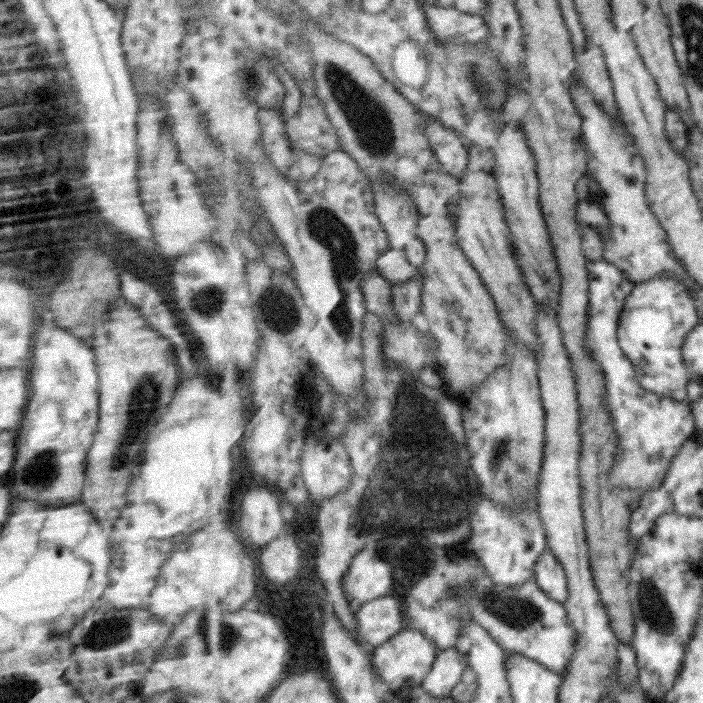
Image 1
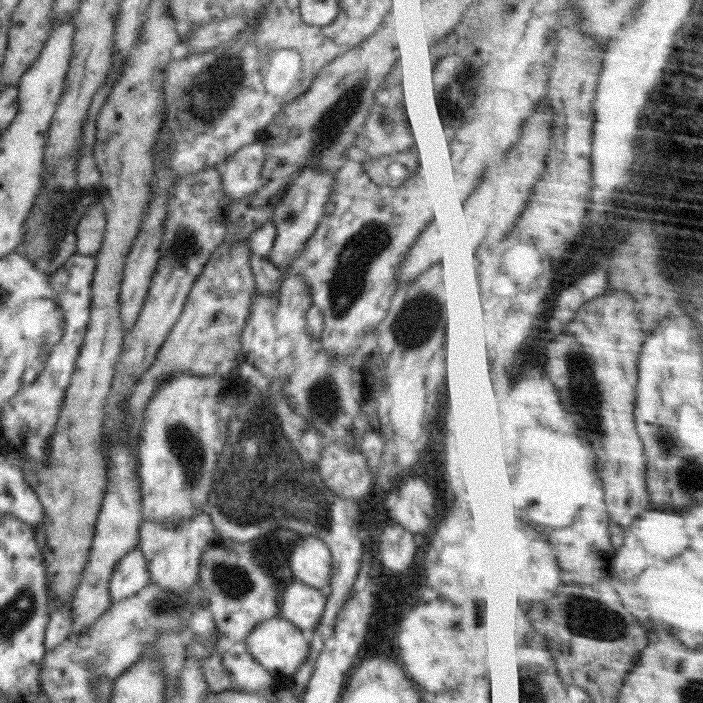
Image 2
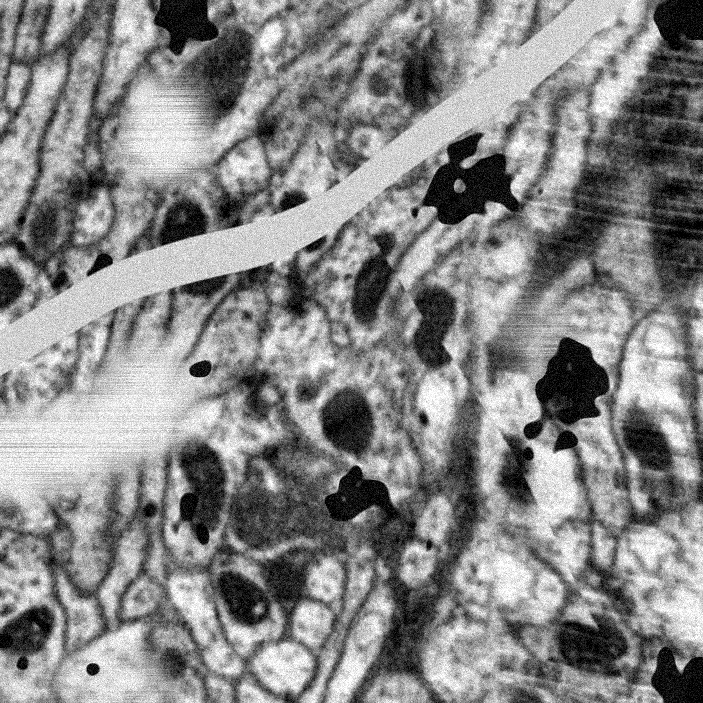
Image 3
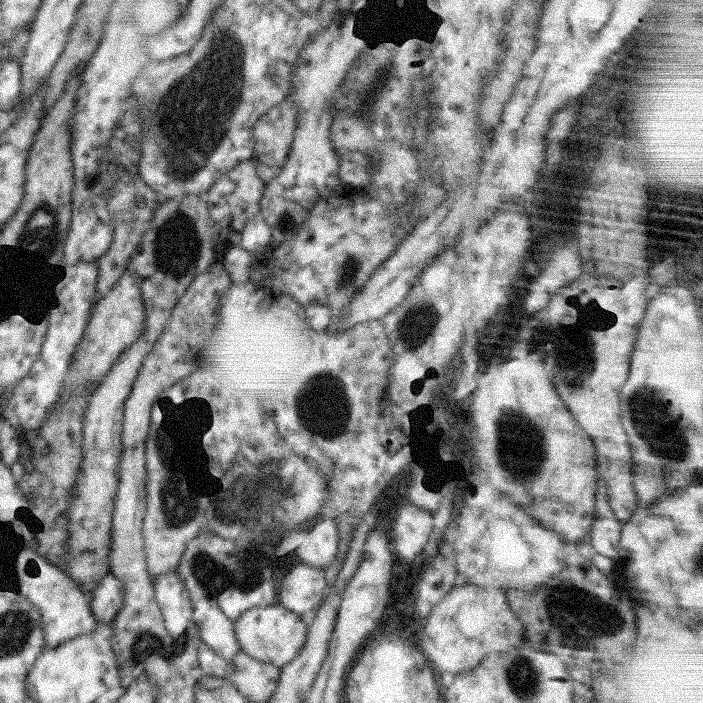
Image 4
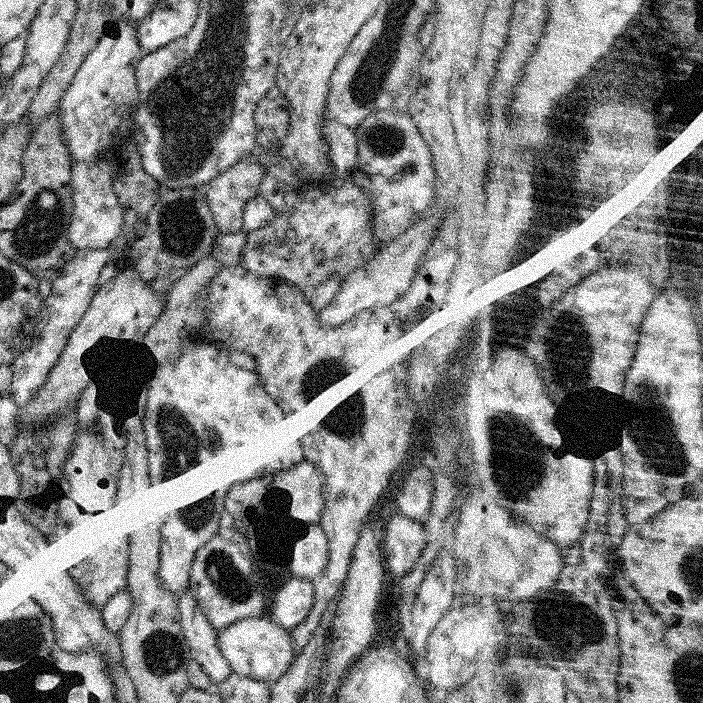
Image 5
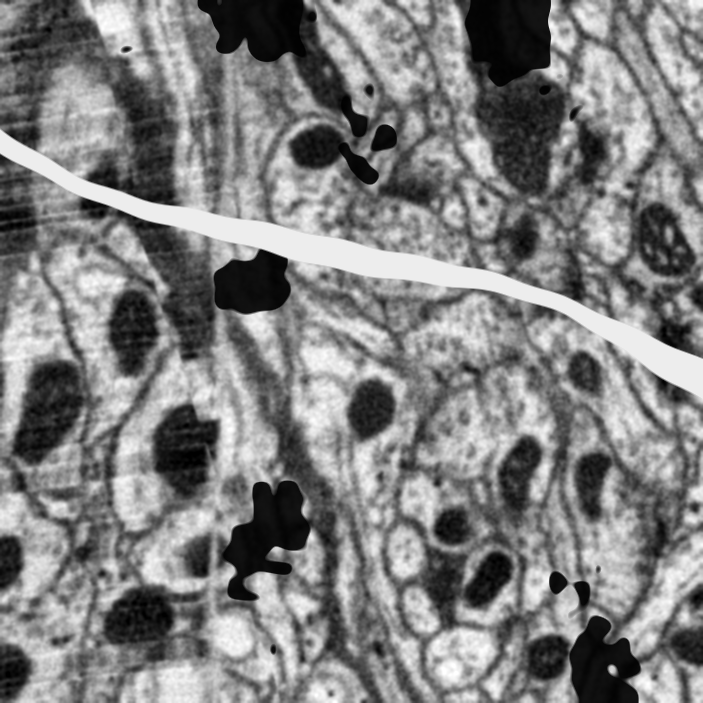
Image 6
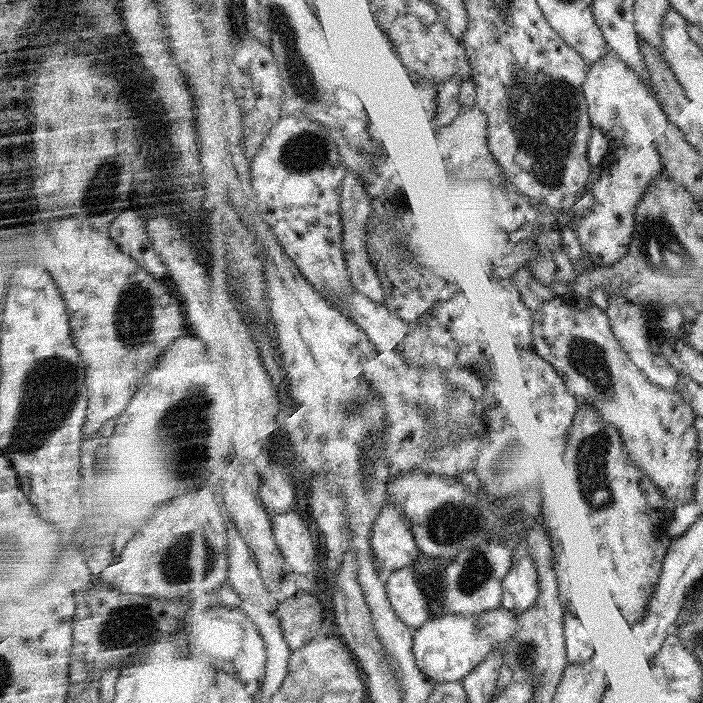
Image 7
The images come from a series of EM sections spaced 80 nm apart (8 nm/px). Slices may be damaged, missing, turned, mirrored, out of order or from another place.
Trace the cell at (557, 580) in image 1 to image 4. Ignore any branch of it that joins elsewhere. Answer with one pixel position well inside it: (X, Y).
(109, 594)

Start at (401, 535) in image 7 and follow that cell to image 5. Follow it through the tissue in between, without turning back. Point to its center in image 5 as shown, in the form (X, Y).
(308, 551)

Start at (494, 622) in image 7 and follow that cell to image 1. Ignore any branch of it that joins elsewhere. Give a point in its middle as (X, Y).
(403, 662)

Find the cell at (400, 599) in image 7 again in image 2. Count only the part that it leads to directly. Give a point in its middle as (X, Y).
(304, 607)

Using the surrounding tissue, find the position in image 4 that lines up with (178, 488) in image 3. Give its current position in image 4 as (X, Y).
(156, 476)

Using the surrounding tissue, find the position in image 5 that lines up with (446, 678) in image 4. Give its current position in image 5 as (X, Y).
(444, 698)

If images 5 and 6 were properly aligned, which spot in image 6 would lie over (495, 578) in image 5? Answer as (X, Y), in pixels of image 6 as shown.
(205, 577)

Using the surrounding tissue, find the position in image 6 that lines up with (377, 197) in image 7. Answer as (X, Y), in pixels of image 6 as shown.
(392, 191)

